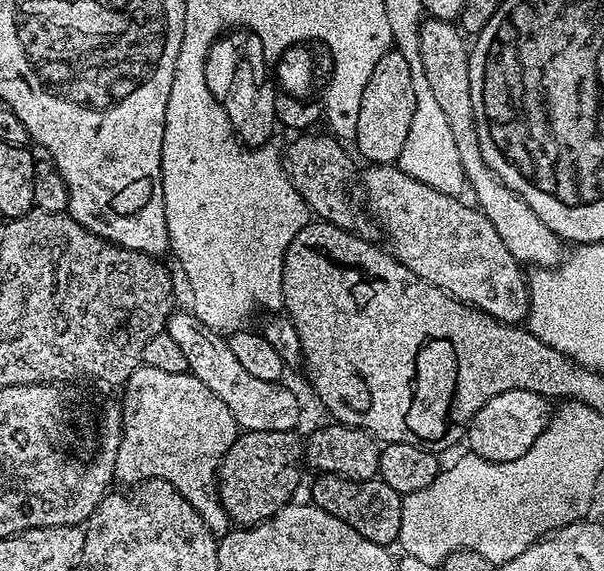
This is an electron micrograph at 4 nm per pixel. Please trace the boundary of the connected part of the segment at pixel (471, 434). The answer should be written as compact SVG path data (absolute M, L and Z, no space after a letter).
M514 389L501 395L493 395L477 415L473 415L465 434L466 444L471 444L470 452L486 461L512 461L521 459L533 443L537 443L537 435L545 431L551 422L553 405L548 398L537 395L533 391Z

